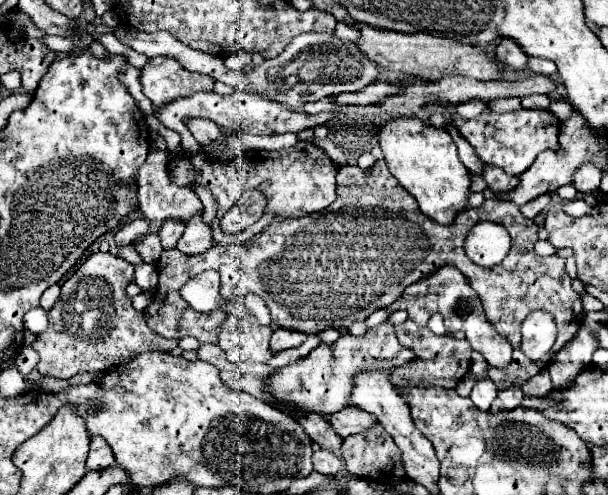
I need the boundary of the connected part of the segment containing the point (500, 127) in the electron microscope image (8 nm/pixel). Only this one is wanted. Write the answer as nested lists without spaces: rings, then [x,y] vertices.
[[[516,110],[510,114],[484,112],[472,120],[464,120],[460,116],[452,116],[450,120],[460,130],[460,134],[474,146],[484,164],[494,164],[510,176],[518,176],[528,170],[528,166],[532,166],[536,156],[544,150],[552,150],[558,154],[562,152],[558,142],[560,120],[550,110]]]

